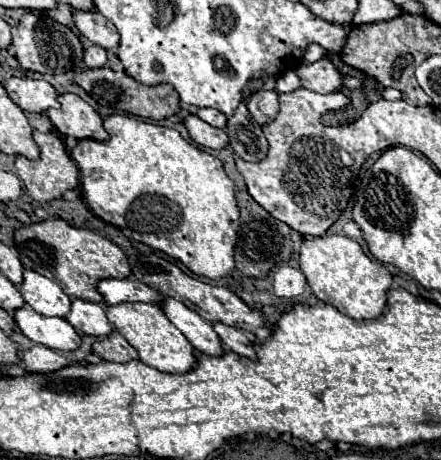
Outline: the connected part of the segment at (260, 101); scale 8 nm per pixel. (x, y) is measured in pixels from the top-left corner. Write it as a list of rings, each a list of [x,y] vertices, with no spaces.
[[[257,91],[249,97],[247,101],[247,109],[251,113],[251,117],[263,127],[267,123],[271,123],[279,111],[279,101],[277,101],[277,93],[275,91]]]

